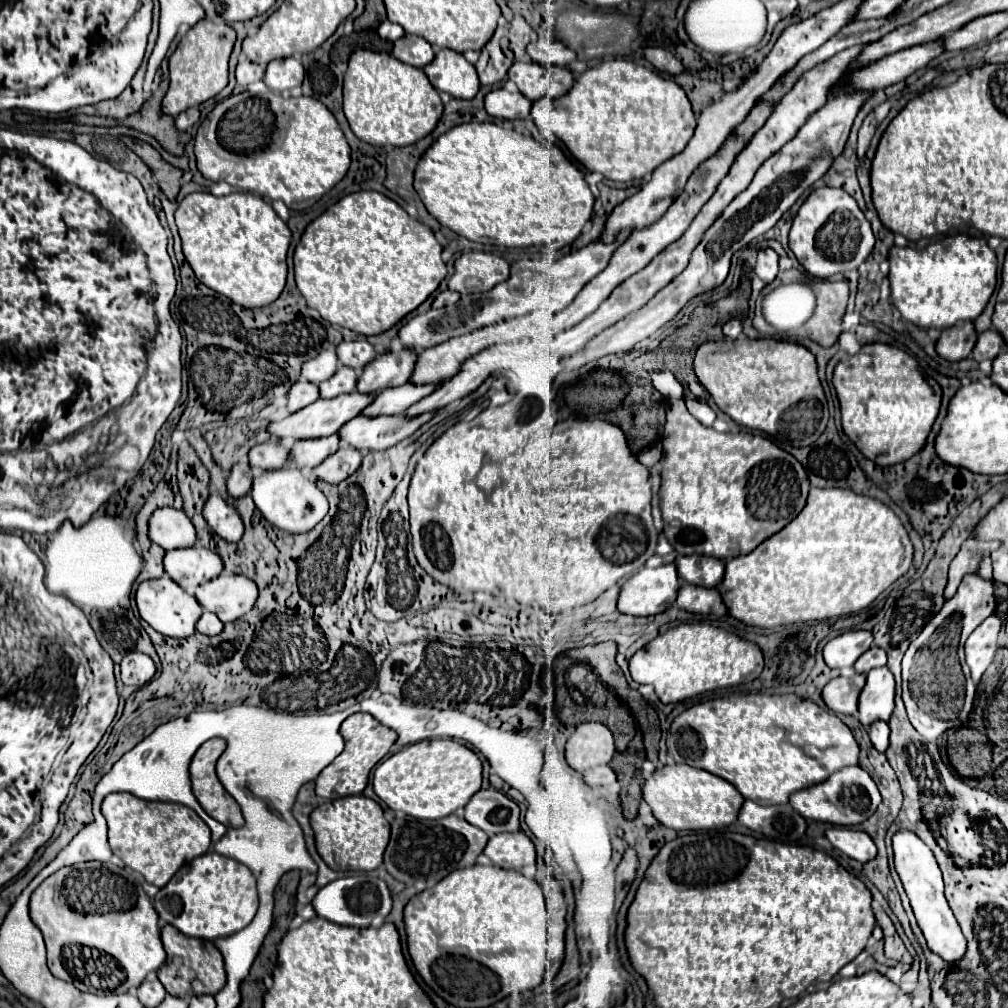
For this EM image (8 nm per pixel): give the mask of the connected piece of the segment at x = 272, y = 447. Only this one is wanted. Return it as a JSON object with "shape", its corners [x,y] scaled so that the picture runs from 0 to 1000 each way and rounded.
{"shape":[[[267,437],[261,440],[255,440],[247,448],[247,460],[253,466],[275,466],[281,464],[289,454],[289,446],[277,440],[275,437]]]}

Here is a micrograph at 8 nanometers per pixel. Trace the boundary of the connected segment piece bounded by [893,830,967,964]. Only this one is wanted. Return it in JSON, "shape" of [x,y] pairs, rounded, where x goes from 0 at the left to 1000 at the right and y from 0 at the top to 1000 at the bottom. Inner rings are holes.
{"shape":[[[892,823],[886,829],[886,847],[888,847],[888,863],[896,875],[896,881],[904,893],[908,911],[916,923],[916,929],[920,933],[920,938],[934,948],[939,956],[949,956],[955,952],[959,942],[959,933],[936,889],[936,873],[934,863],[928,855],[926,845],[910,831],[904,823]]]}

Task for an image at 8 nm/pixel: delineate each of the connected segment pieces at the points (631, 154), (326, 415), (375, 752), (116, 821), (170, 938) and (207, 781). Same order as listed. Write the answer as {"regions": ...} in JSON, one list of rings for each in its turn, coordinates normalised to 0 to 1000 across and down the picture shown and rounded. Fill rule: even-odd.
{"regions":[[[[617,59],[598,61],[598,63],[580,69],[572,75],[568,87],[561,95],[549,99],[549,109],[551,113],[545,121],[545,129],[561,141],[564,151],[582,169],[596,171],[600,177],[610,181],[646,177],[654,163],[672,155],[680,147],[689,129],[686,101],[672,81],[654,75],[650,69]]],[[[346,389],[346,391],[338,391],[332,395],[316,395],[313,401],[307,401],[303,405],[299,405],[293,411],[287,411],[285,415],[277,417],[277,419],[269,419],[267,429],[275,435],[320,435],[320,433],[328,433],[330,429],[334,429],[334,425],[338,425],[340,421],[344,421],[348,415],[356,413],[360,405],[364,405],[364,401],[368,401],[372,395],[372,391],[358,391],[358,389]]],[[[358,706],[348,708],[346,712],[340,714],[338,730],[342,732],[340,746],[314,770],[313,786],[318,792],[338,792],[346,788],[358,788],[360,782],[364,780],[368,762],[386,746],[386,742],[394,734],[394,726],[390,726],[384,720],[378,720],[368,708],[358,708]]],[[[108,788],[100,806],[108,819],[108,841],[128,861],[142,867],[148,877],[162,881],[188,853],[203,847],[209,839],[207,819],[186,800],[172,796],[146,796],[132,788]]],[[[172,919],[160,921],[160,933],[166,944],[164,956],[158,960],[156,970],[164,978],[164,982],[172,988],[195,988],[195,986],[215,986],[225,976],[225,964],[221,956],[221,948],[209,933],[199,933],[191,929],[180,927]]],[[[209,732],[193,746],[189,754],[189,776],[193,792],[201,804],[225,821],[235,821],[243,815],[239,802],[213,768],[215,752],[221,748],[223,740],[221,732]]]]}

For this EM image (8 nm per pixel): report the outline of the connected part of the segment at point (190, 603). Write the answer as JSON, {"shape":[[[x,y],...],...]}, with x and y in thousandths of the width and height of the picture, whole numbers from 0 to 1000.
{"shape":[[[160,571],[156,575],[144,575],[136,583],[136,603],[140,613],[154,623],[156,627],[170,631],[170,633],[186,633],[193,629],[193,619],[201,609],[199,599],[193,595],[193,591],[186,589],[180,581],[176,581],[168,571]]]}

